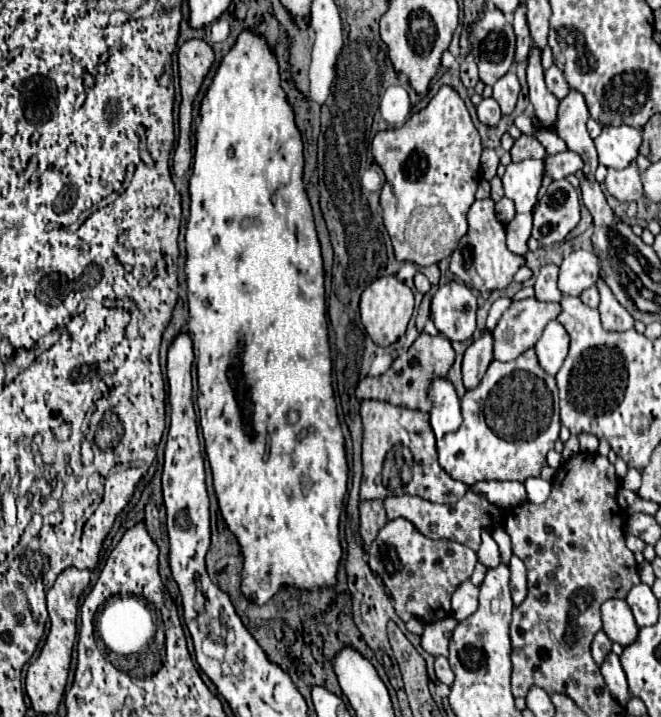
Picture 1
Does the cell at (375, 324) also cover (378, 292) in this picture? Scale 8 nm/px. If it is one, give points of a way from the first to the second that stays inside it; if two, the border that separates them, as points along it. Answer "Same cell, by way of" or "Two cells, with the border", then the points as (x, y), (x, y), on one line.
Same cell, by way of (383, 308)

